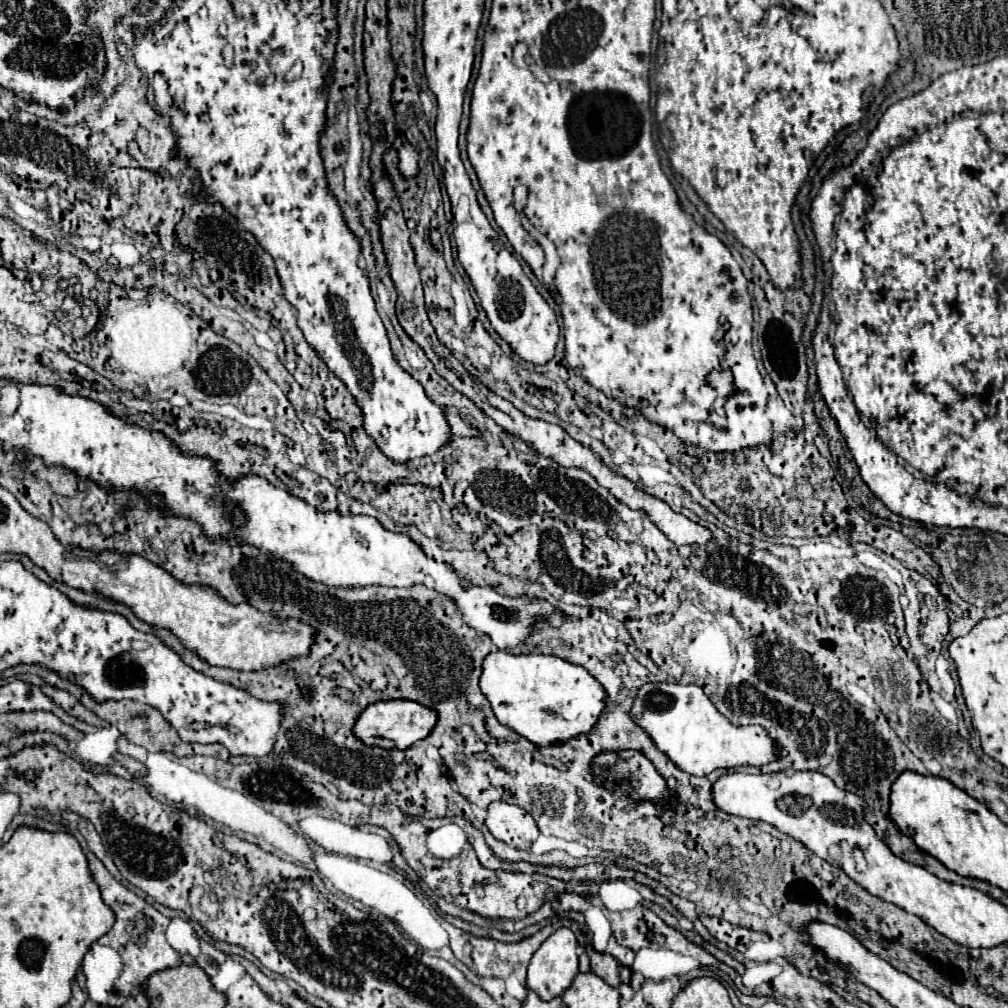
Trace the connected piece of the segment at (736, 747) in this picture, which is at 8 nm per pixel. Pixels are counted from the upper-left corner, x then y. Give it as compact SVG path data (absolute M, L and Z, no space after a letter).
M670 682L644 684L638 690L630 710L638 726L642 726L654 744L684 772L692 776L708 776L716 768L764 766L780 756L778 744L762 726L734 726L698 686L682 686Z

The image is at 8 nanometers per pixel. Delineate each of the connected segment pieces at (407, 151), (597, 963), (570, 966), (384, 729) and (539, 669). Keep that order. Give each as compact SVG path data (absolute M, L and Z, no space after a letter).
M404 144L398 150L398 156L400 156L400 172L404 176L414 176L416 170L418 170L418 154L416 154L416 150L410 144Z
M594 952L590 956L590 970L594 974L598 974L604 982L608 982L610 986L618 986L620 978L618 978L618 962L614 956L610 954L602 954L602 952Z
M558 928L554 930L538 948L538 952L534 952L530 964L528 964L528 988L534 990L542 1000L552 1000L556 996L560 996L574 980L574 976L578 974L578 956L576 956L576 936L570 928Z
M388 700L388 702L376 702L372 706L368 706L360 718L356 720L354 726L354 734L368 746L380 746L380 748L398 748L398 750L406 750L410 748L416 740L426 738L434 724L438 720L436 710L418 704L414 700Z
M490 652L484 658L482 664L482 676L480 676L480 688L484 696L490 700L492 710L500 724L512 728L526 740L538 746L548 744L564 744L566 740L580 736L580 732L590 732L594 724L598 724L598 718L602 710L606 708L606 690L604 686L582 666L572 664L568 660L562 660L558 656L544 656L544 654L508 654L508 652Z

